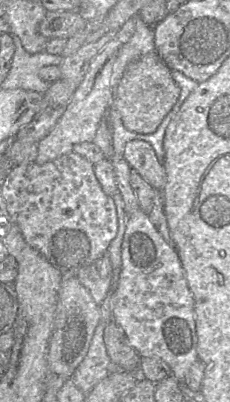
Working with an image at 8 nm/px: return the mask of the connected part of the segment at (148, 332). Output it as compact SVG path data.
M141 208L129 215L121 250L121 280L111 298L113 320L142 358L160 358L169 365L172 375L180 383L185 383L192 364L198 360L193 294L176 248L163 238L148 214Z

